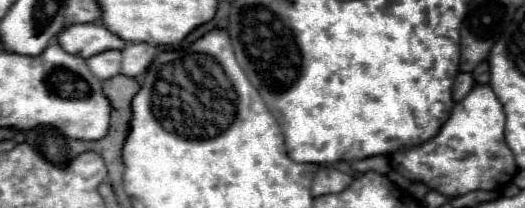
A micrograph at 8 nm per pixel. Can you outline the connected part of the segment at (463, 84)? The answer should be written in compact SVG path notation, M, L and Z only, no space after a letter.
M458 73L456 81L454 81L454 101L464 99L472 87L474 87L472 73Z

